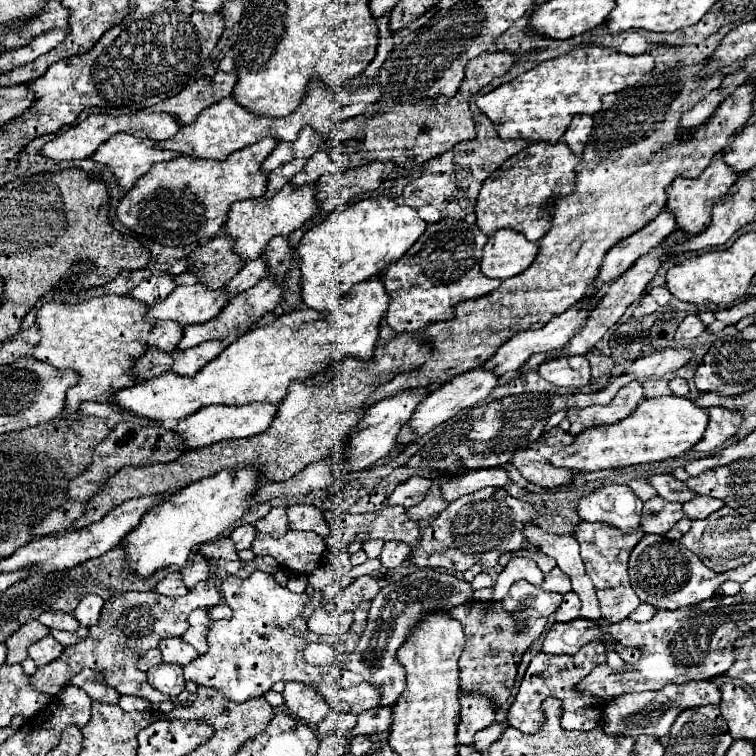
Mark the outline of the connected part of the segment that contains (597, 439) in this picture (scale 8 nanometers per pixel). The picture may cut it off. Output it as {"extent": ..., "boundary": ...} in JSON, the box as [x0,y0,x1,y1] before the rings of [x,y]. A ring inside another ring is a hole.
{"extent":[547,396,709,472],"boundary":[[[679,396],[651,398],[643,400],[633,414],[629,414],[627,418],[623,418],[613,426],[587,428],[585,432],[575,436],[573,444],[565,446],[559,452],[553,452],[547,460],[553,466],[567,468],[573,472],[597,472],[597,470],[623,468],[631,464],[659,462],[675,458],[685,450],[693,448],[701,440],[707,424],[709,424],[707,412],[687,398]]]}

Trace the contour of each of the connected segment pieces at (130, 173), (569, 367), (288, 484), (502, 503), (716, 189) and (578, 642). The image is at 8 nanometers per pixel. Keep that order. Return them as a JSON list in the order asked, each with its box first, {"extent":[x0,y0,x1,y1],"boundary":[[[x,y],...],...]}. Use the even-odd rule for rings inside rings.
[{"extent":[91,132,179,190],"boundary":[[[117,132],[105,144],[101,144],[97,152],[93,152],[91,160],[105,164],[111,170],[115,182],[123,190],[131,190],[133,184],[143,174],[147,174],[153,164],[179,156],[177,152],[171,150],[159,150],[155,144],[157,142],[147,138],[141,140],[131,134]]]},{"extent":[539,356,591,388],"boundary":[[[561,356],[539,366],[539,374],[555,386],[583,388],[591,380],[589,362],[585,356]]]},{"extent":[253,458,339,502],"boundary":[[[325,458],[321,462],[309,464],[299,474],[291,476],[285,482],[267,482],[253,494],[253,502],[269,502],[273,498],[291,498],[291,496],[309,494],[317,488],[327,488],[329,484],[339,482],[333,474],[333,464],[335,460]]]},{"extent":[409,488,537,572],"boundary":[[[483,488],[451,502],[423,532],[409,560],[417,568],[447,568],[465,572],[473,564],[495,566],[499,556],[515,552],[523,546],[525,522],[537,520],[537,512],[529,502],[509,496],[503,488]]]},{"extent":[665,158,737,236],"boundary":[[[715,158],[695,180],[675,178],[671,182],[671,186],[667,188],[667,206],[665,208],[669,208],[669,212],[673,212],[679,230],[687,232],[687,236],[695,236],[709,226],[713,206],[727,194],[727,190],[733,186],[735,180],[737,180],[737,174],[729,166],[725,166],[725,162],[721,158]]]},{"extent":[542,618,605,655],"boundary":[[[577,618],[571,622],[557,622],[547,632],[547,636],[543,640],[542,651],[553,655],[573,655],[583,644],[587,644],[591,640],[603,640],[603,636],[605,636],[603,626],[595,624],[593,620]]]}]

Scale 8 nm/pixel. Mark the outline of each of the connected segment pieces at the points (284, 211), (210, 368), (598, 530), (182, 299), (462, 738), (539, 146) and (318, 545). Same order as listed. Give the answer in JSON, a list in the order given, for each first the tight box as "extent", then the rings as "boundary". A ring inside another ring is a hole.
[{"extent":[225,184,317,260],"boundary":[[[285,184],[273,198],[261,196],[255,200],[233,202],[231,210],[227,214],[225,232],[227,232],[227,236],[233,236],[233,240],[235,240],[233,250],[237,250],[237,256],[241,256],[243,260],[259,258],[271,238],[289,236],[293,230],[301,228],[317,212],[315,192],[317,192],[315,184],[305,184],[305,186]]]},{"extent":[113,276,389,422],"boundary":[[[375,276],[373,280],[365,280],[365,284],[357,284],[357,288],[353,288],[345,300],[345,308],[335,312],[315,312],[309,308],[287,312],[276,318],[273,324],[239,336],[215,360],[201,368],[197,376],[185,378],[165,372],[147,382],[119,390],[117,396],[113,396],[113,402],[125,410],[159,422],[187,418],[199,408],[211,404],[281,404],[293,380],[307,386],[329,382],[337,376],[337,364],[341,364],[343,358],[373,358],[387,304],[389,296],[383,280]]]},{"extent":[573,522,645,624],"boundary":[[[581,522],[575,526],[573,536],[581,546],[581,558],[583,558],[585,570],[587,570],[591,582],[595,584],[595,590],[597,590],[597,596],[601,602],[603,620],[607,620],[609,624],[625,620],[641,604],[641,600],[637,598],[637,594],[633,592],[633,588],[629,584],[627,560],[629,560],[631,550],[645,536],[643,528],[639,526],[637,532],[621,532],[621,530],[617,530],[609,524],[601,524],[601,522],[593,522],[593,524]]]},{"extent":[145,282,225,326],"boundary":[[[197,282],[191,286],[177,286],[161,304],[145,312],[145,320],[173,320],[181,326],[203,324],[215,318],[225,304],[225,290],[207,290]]]},{"extent":[457,696,497,746],"boundary":[[[461,696],[461,720],[457,729],[459,744],[473,746],[473,734],[495,722],[497,706],[487,696]]]},{"extent":[475,142,581,242],"boundary":[[[535,142],[509,158],[501,168],[501,178],[493,178],[491,174],[479,192],[475,214],[481,232],[493,236],[497,230],[509,228],[523,234],[531,242],[539,242],[551,228],[553,200],[573,192],[577,178],[575,166],[579,162],[581,160],[569,150],[565,142]]]},{"extent":[251,530,325,574],"boundary":[[[289,530],[281,538],[257,534],[251,544],[251,550],[255,554],[273,556],[277,564],[285,570],[291,570],[297,574],[311,574],[321,564],[325,542],[321,536],[313,532]]]}]

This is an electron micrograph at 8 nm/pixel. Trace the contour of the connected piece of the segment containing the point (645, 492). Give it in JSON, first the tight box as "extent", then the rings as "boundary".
{"extent":[629,478,655,502],"boundary":[[[639,478],[639,480],[631,480],[631,482],[629,482],[629,488],[631,488],[631,490],[633,490],[633,492],[643,500],[643,502],[647,502],[649,498],[655,496],[653,488],[651,488],[645,480],[641,480],[641,478]]]}

